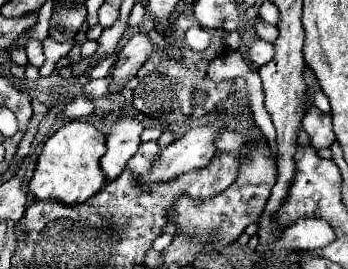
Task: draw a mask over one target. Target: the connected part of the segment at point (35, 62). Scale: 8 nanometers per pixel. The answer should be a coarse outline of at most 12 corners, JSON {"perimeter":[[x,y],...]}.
{"perimeter":[[30,39],[25,46],[29,64],[43,65],[45,56],[42,42]]}

